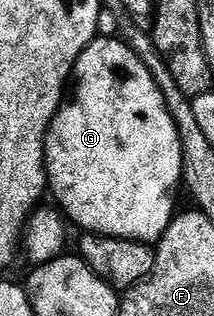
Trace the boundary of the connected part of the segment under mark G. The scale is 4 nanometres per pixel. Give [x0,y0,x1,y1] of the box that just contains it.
[44,37,184,244]

